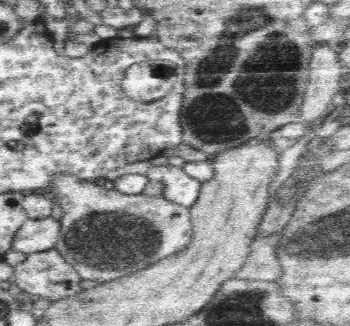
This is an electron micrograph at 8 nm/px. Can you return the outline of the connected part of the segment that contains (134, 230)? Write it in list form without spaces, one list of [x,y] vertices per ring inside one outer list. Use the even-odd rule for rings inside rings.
[[[57,175],[49,187],[35,189],[33,194],[54,193],[54,202],[63,208],[62,229],[59,240],[54,247],[79,274],[83,280],[108,282],[125,277],[129,273],[143,271],[147,265],[169,258],[192,239],[190,209],[177,205],[163,198],[162,195],[149,196],[143,193],[125,195],[116,189],[108,190],[95,182],[77,179],[74,175]]]

